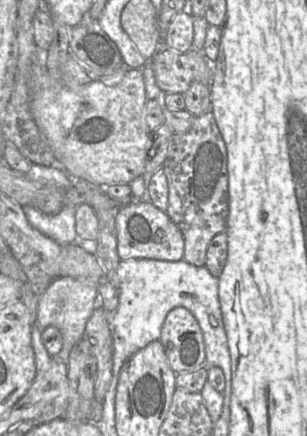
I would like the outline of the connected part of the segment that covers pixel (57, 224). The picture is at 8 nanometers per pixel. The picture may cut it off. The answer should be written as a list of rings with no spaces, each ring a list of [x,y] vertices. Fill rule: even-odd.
[[[66,204],[56,215],[47,215],[40,210],[23,206],[26,219],[32,227],[60,245],[74,244],[78,237],[75,225],[76,207]]]

